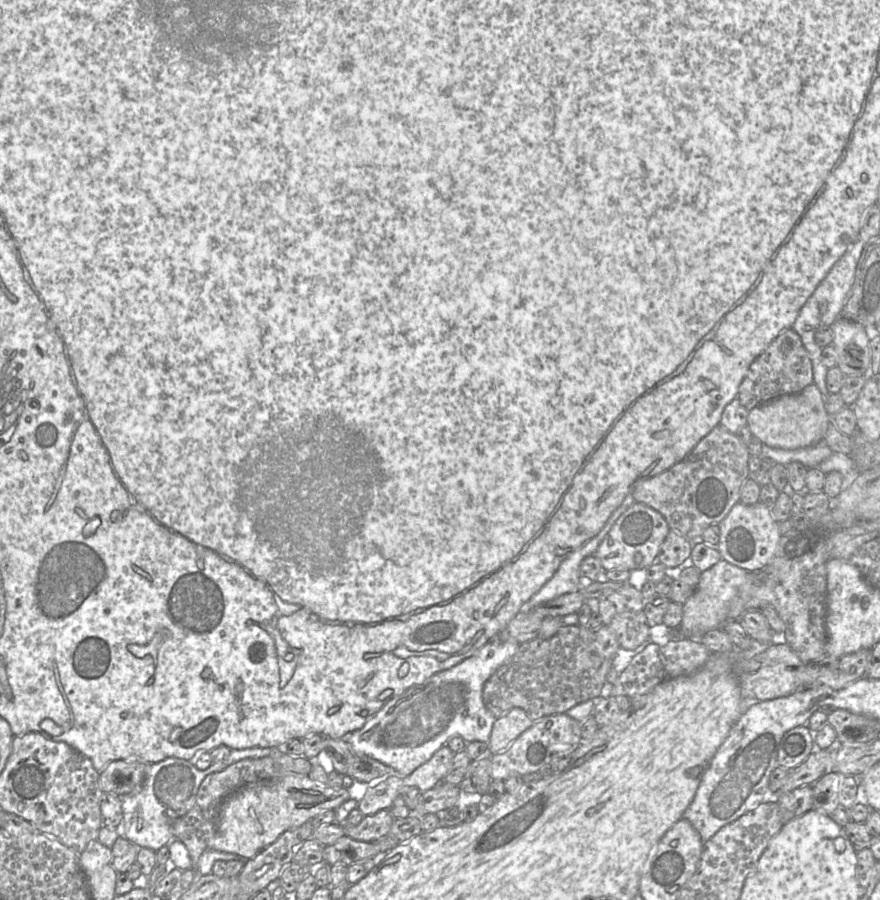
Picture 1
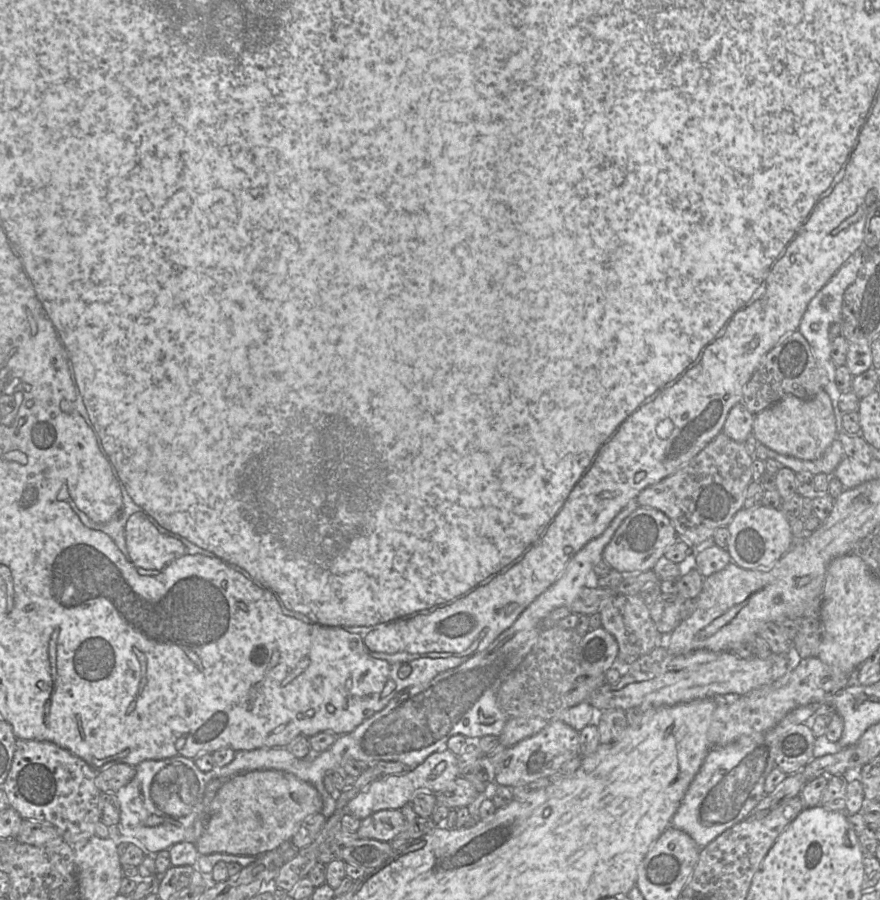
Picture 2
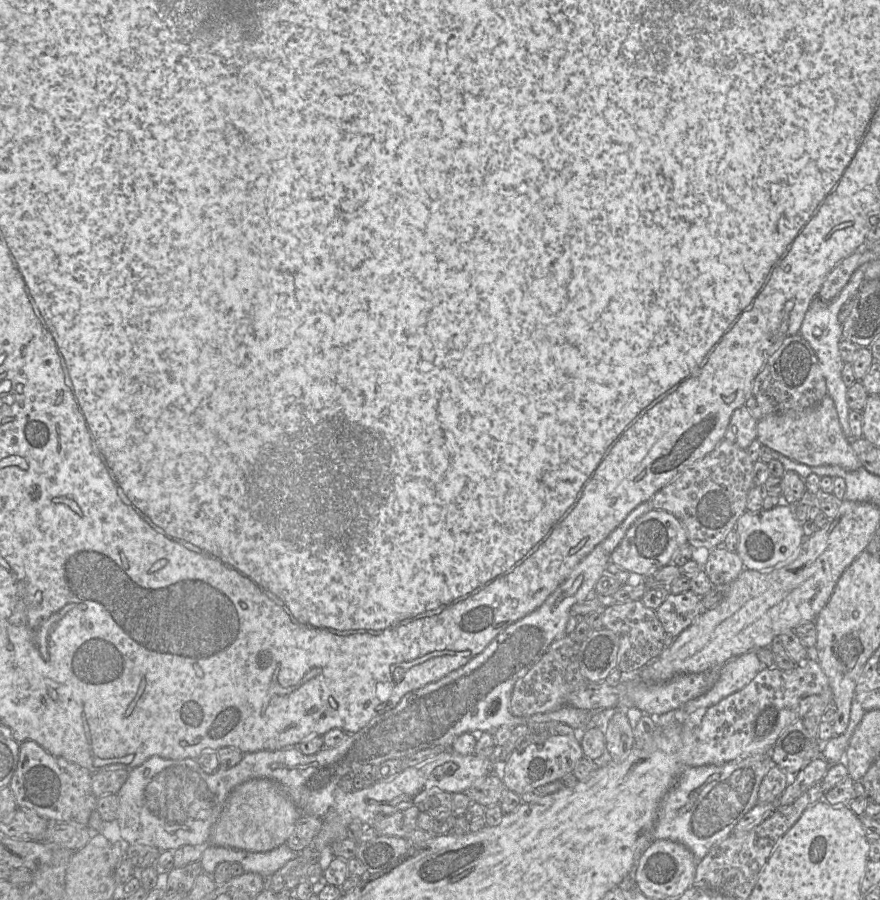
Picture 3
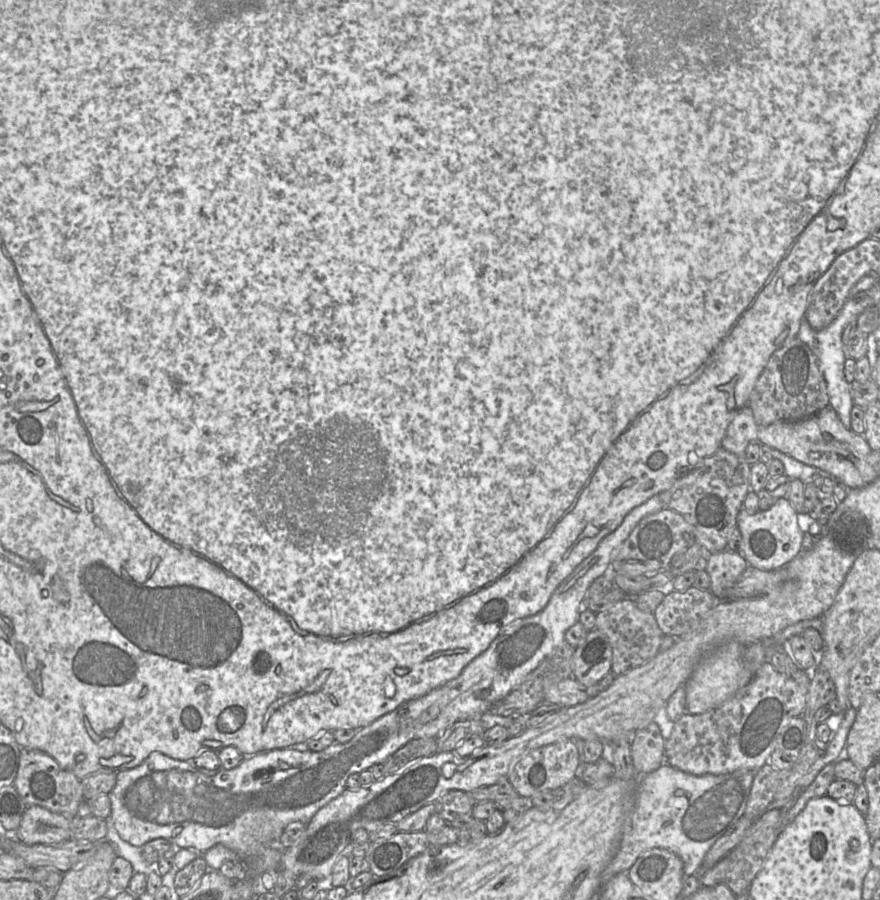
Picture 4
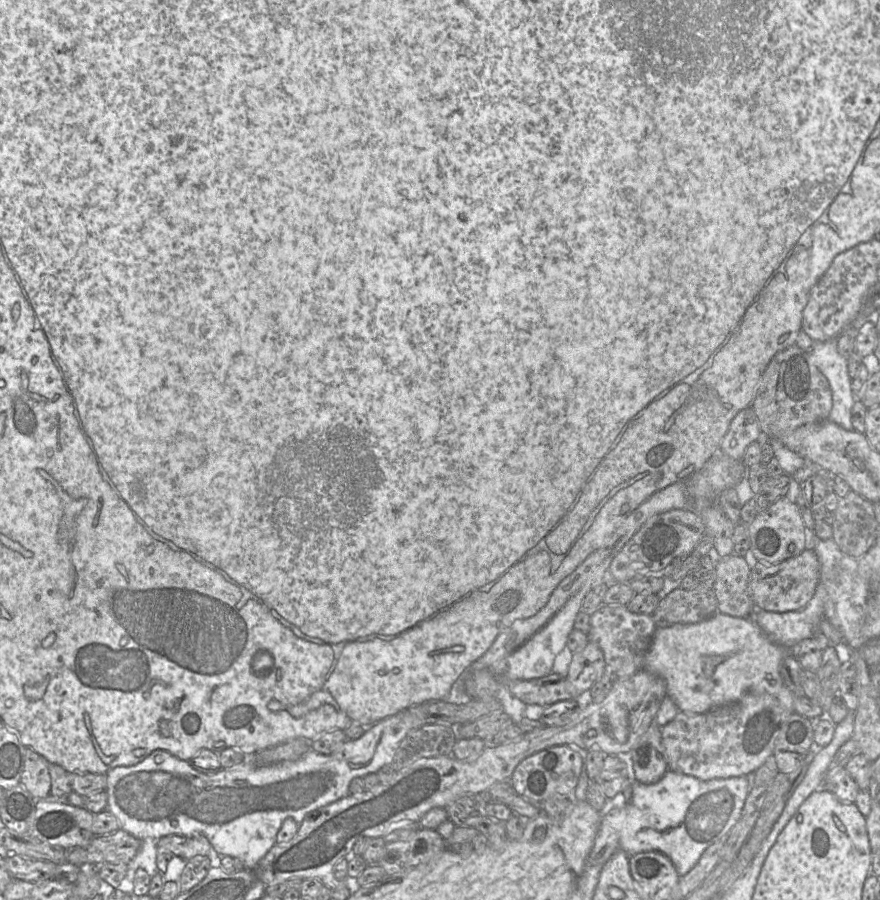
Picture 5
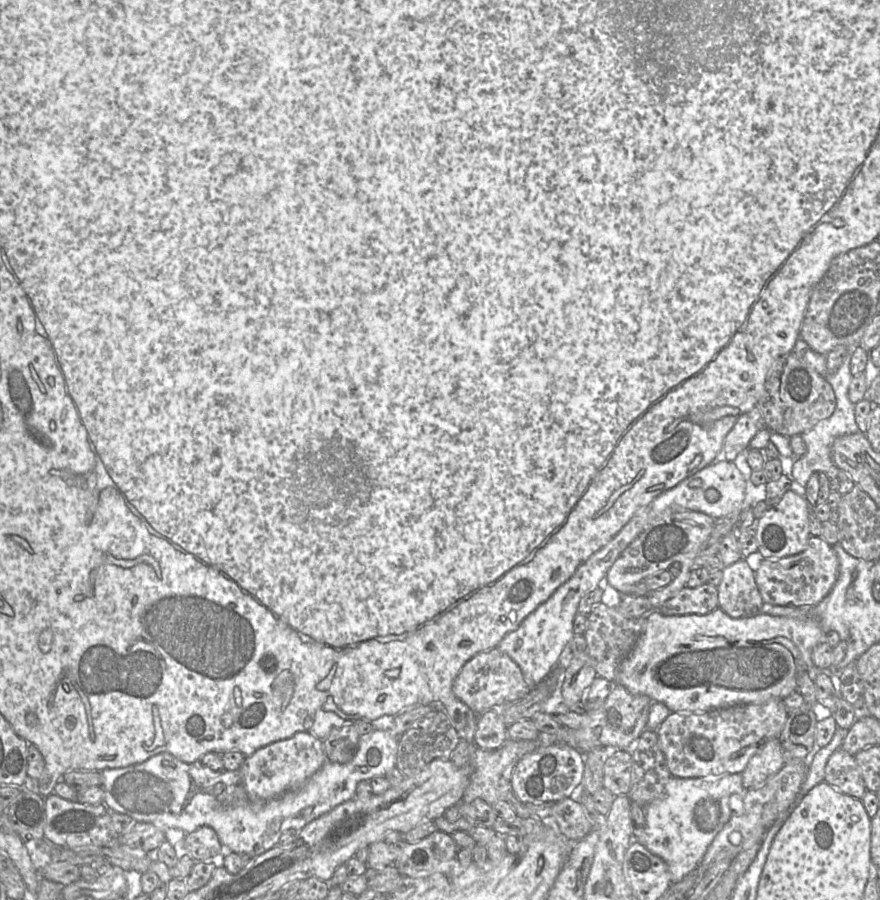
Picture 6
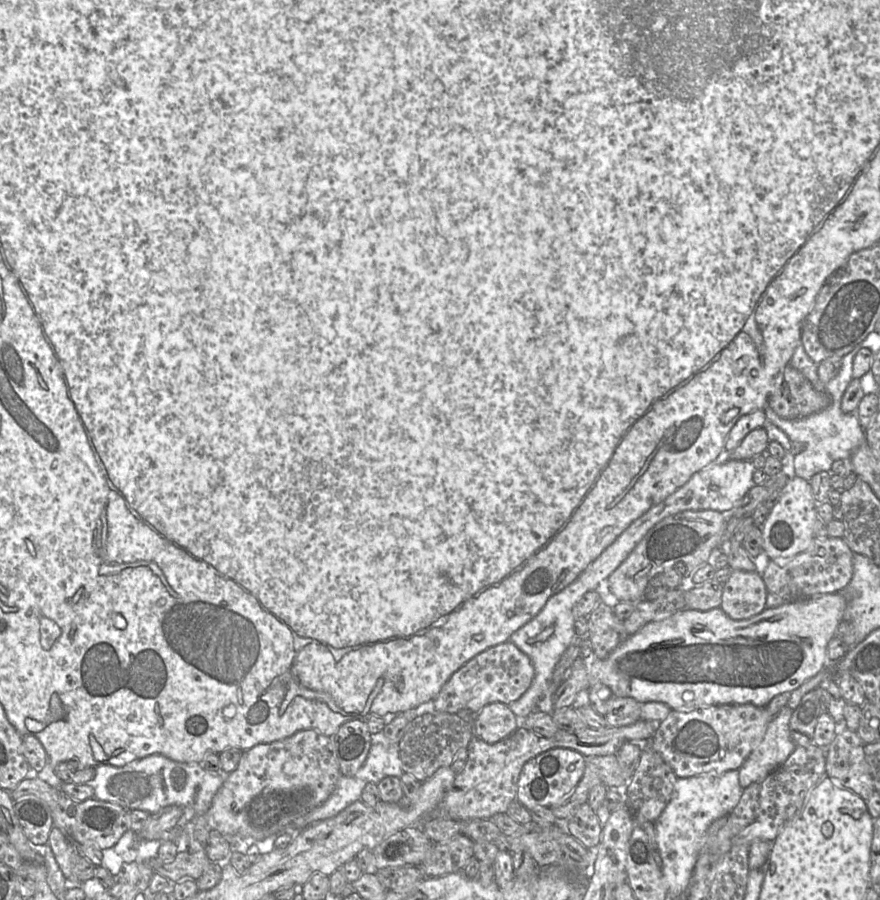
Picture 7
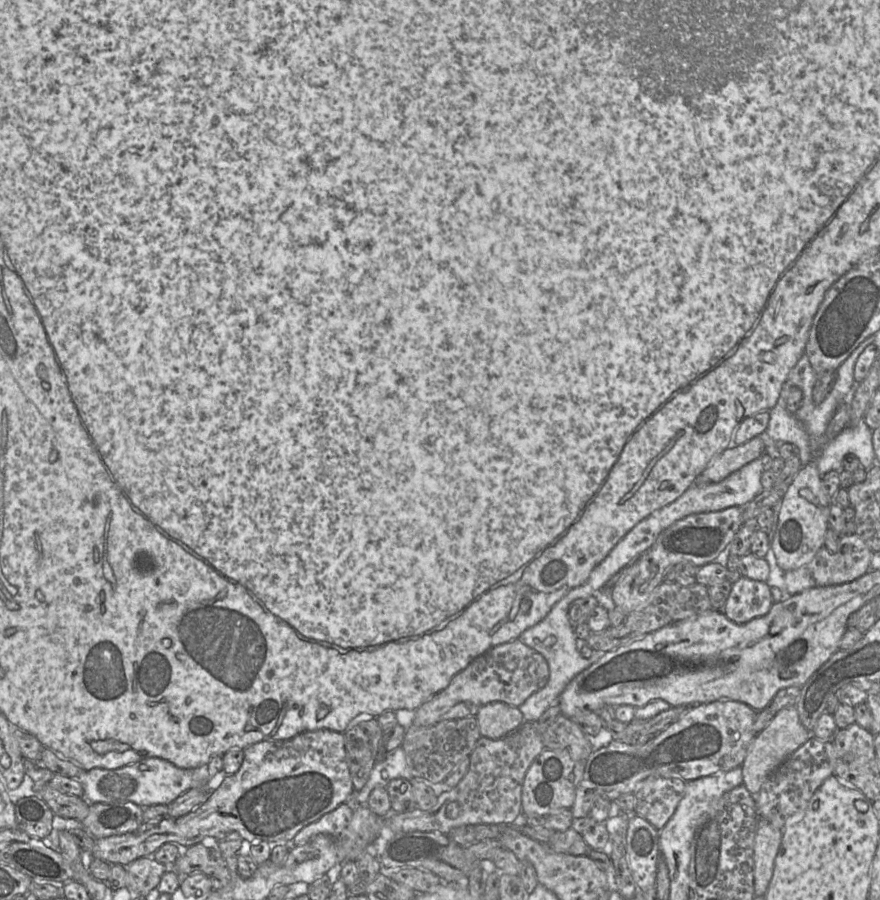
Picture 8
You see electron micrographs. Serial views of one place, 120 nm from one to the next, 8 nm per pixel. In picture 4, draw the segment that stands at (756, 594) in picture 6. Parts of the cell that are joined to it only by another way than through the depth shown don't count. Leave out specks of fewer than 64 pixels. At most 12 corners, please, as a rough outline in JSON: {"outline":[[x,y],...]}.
{"outline":[[724,549],[711,554],[705,571],[710,592],[723,601],[747,566]]}

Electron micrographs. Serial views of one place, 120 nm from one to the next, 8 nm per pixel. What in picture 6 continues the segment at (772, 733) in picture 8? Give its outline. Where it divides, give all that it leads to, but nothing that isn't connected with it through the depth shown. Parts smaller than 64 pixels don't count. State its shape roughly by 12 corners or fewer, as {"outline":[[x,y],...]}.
{"outline":[[779,738],[769,740],[742,772],[759,788],[784,766]]}

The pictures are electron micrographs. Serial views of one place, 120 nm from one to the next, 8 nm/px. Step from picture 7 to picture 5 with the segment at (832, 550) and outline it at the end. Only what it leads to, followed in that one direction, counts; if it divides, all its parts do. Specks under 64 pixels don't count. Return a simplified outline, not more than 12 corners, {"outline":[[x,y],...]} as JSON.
{"outline":[[814,550],[751,569],[756,606],[788,612],[816,592]]}

